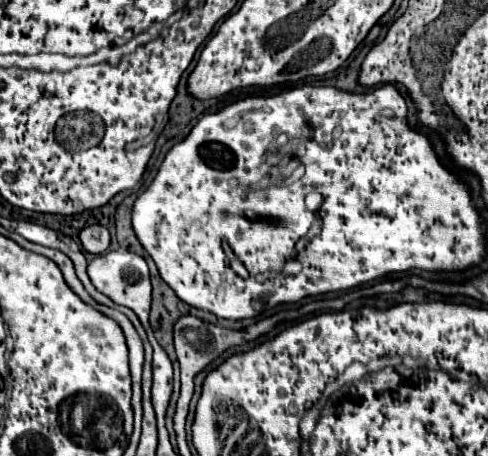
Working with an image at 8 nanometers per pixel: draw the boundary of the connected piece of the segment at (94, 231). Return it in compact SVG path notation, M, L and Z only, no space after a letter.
M90 224L90 226L82 228L80 234L78 234L78 238L80 238L82 248L84 248L86 252L94 254L94 256L104 254L104 252L108 250L108 246L110 246L110 234L108 234L108 230L106 230L104 226L100 226L100 224Z

